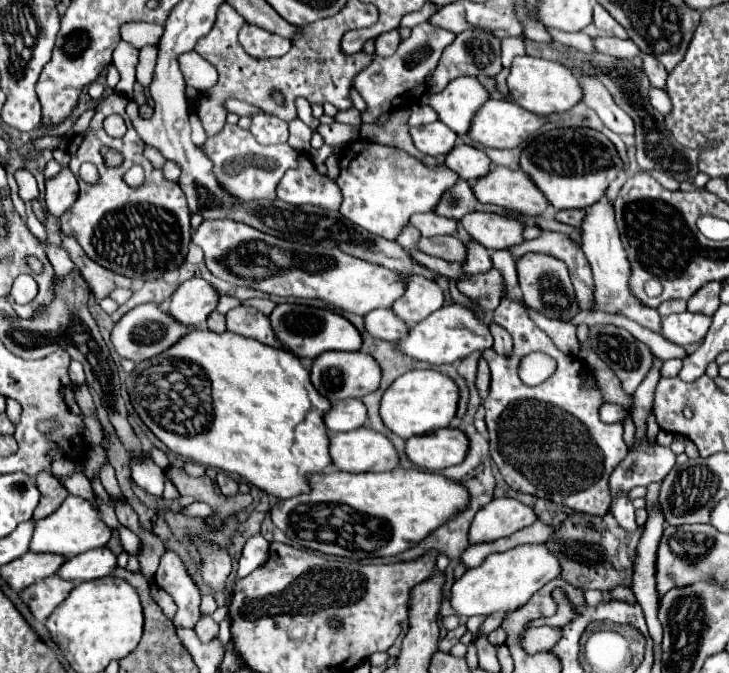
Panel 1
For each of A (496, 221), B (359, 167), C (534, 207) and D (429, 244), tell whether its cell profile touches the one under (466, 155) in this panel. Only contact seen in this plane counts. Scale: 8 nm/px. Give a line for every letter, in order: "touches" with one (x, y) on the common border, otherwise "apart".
A: apart
B: touches (450, 169)
C: touches (481, 176)
D: apart

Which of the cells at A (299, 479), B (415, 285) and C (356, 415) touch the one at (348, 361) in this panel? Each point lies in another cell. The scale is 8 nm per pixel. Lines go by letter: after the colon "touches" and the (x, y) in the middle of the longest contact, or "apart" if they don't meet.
A: touches (315, 388)
B: apart
C: touches (345, 398)

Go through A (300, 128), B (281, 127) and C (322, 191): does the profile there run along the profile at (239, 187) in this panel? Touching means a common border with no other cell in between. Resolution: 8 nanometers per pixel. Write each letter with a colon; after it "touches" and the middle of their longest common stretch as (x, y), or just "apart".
A: touches (294, 149)
B: touches (262, 143)
C: touches (283, 176)

